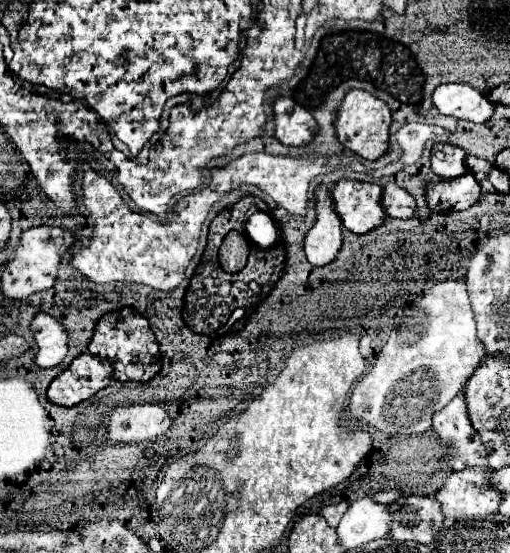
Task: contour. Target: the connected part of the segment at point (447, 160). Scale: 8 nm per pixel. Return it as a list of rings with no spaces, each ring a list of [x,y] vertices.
[[[437,143],[431,151],[433,173],[443,181],[471,173],[469,167],[465,167],[465,159],[467,159],[467,153],[461,147],[455,147],[449,143]]]

